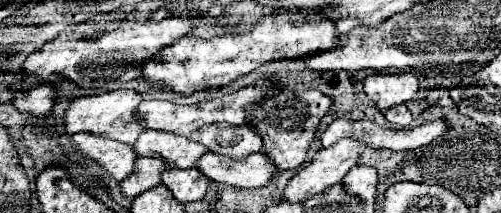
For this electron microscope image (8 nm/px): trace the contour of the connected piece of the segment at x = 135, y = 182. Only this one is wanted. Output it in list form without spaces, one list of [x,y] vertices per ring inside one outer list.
[[[138,159],[132,175],[120,183],[120,193],[124,197],[136,197],[138,193],[144,193],[144,191],[156,187],[160,183],[162,169],[166,169],[164,161]]]

